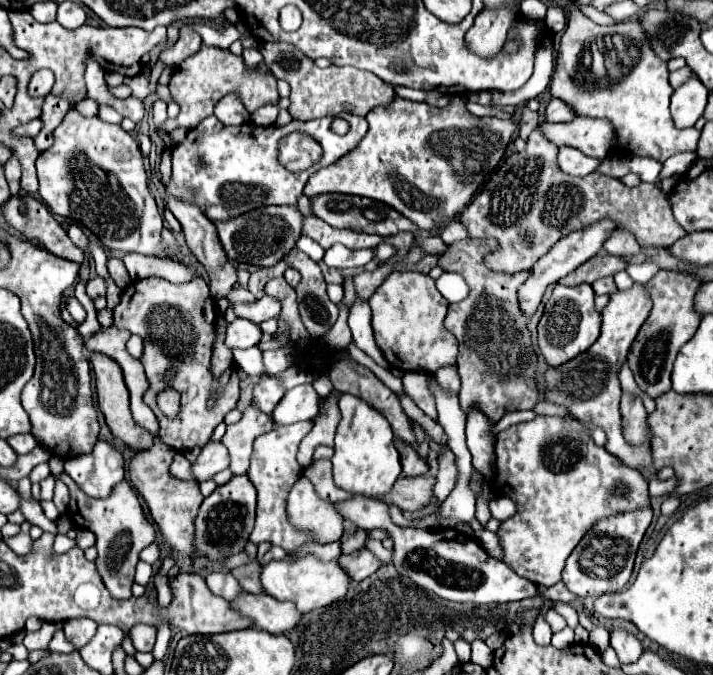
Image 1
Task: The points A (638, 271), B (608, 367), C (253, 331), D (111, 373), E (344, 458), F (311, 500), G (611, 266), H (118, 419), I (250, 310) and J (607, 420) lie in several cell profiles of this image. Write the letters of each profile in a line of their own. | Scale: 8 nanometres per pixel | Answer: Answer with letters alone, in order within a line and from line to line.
A
B J
C
D H
E
F
G
I

